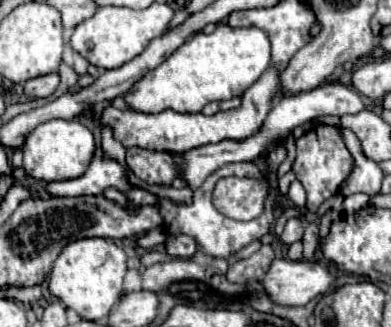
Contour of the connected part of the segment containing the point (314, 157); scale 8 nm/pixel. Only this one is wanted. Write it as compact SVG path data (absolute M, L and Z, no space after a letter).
M319 125L319 133L315 129L311 129L297 139L297 157L293 163L293 173L297 175L297 179L303 183L305 191L307 191L307 211L317 213L321 203L339 191L341 183L347 179L347 175L351 171L351 165L353 165L353 161L343 143L339 127Z

